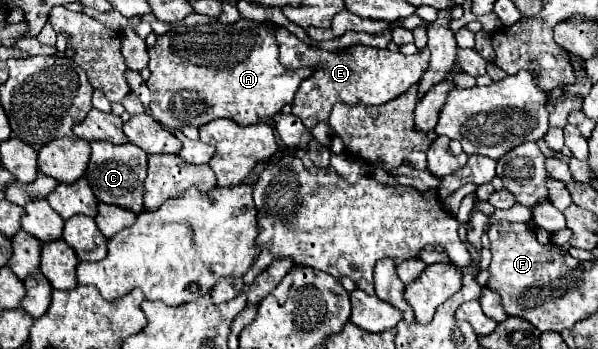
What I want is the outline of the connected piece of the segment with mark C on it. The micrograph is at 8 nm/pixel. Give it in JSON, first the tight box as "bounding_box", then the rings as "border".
{"bounding_box":[86,140,148,214],"border":[[[96,140],[96,142],[90,142],[90,146],[92,146],[92,156],[90,156],[90,164],[86,170],[86,180],[90,182],[90,188],[94,196],[98,198],[98,202],[114,204],[114,206],[132,210],[134,214],[144,212],[142,194],[144,194],[144,178],[148,170],[146,152],[134,144],[116,146],[108,140],[104,142]]]}

